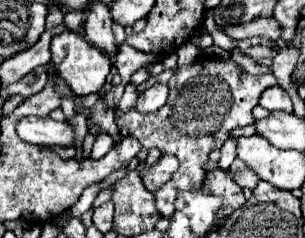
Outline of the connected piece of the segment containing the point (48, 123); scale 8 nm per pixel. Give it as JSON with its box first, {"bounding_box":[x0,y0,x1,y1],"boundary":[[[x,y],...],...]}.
{"bounding_box":[16,116,74,146],"boundary":[[[28,116],[18,120],[16,134],[28,144],[46,144],[46,146],[68,146],[74,144],[74,132],[66,122],[56,122],[52,118]]]}

